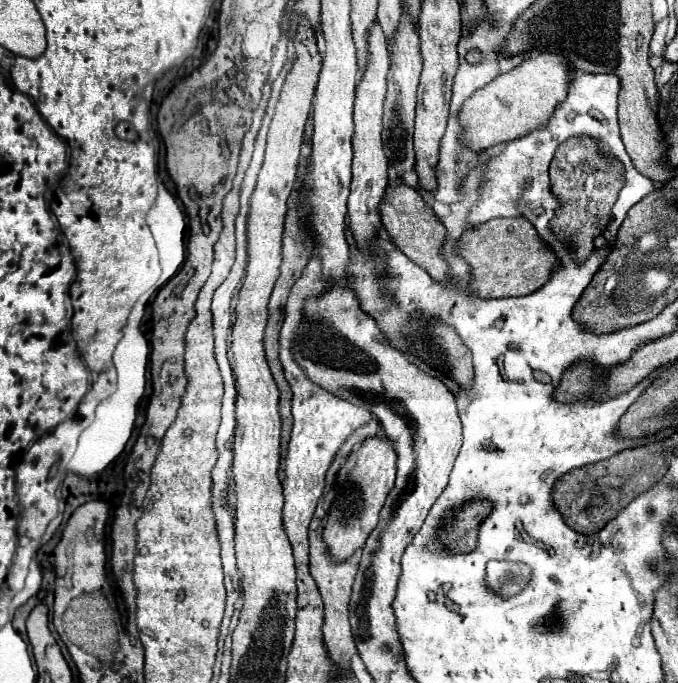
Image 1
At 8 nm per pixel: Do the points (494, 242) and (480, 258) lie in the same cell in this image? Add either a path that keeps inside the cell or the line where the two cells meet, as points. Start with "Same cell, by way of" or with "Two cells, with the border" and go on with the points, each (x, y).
Same cell, by way of (485, 249)

